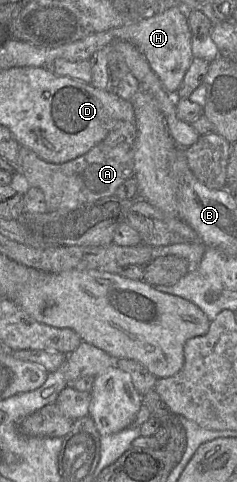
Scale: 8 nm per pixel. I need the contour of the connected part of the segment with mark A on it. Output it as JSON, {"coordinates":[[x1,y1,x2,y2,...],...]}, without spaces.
{"coordinates":[[125,141,115,147,101,142,86,154,63,164,45,162,30,149,20,146,16,171,26,178,30,187,43,192,48,212,76,209,83,204,110,196,121,200,138,196,132,141]]}

